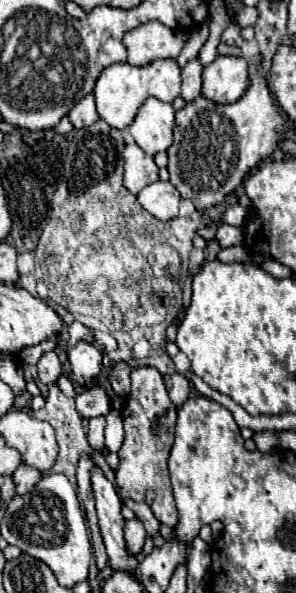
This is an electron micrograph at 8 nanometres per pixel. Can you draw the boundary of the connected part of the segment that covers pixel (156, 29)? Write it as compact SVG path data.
M145 22L123 36L127 48L127 62L133 66L147 66L153 60L177 58L183 44L187 42L185 32L171 30L161 22Z

